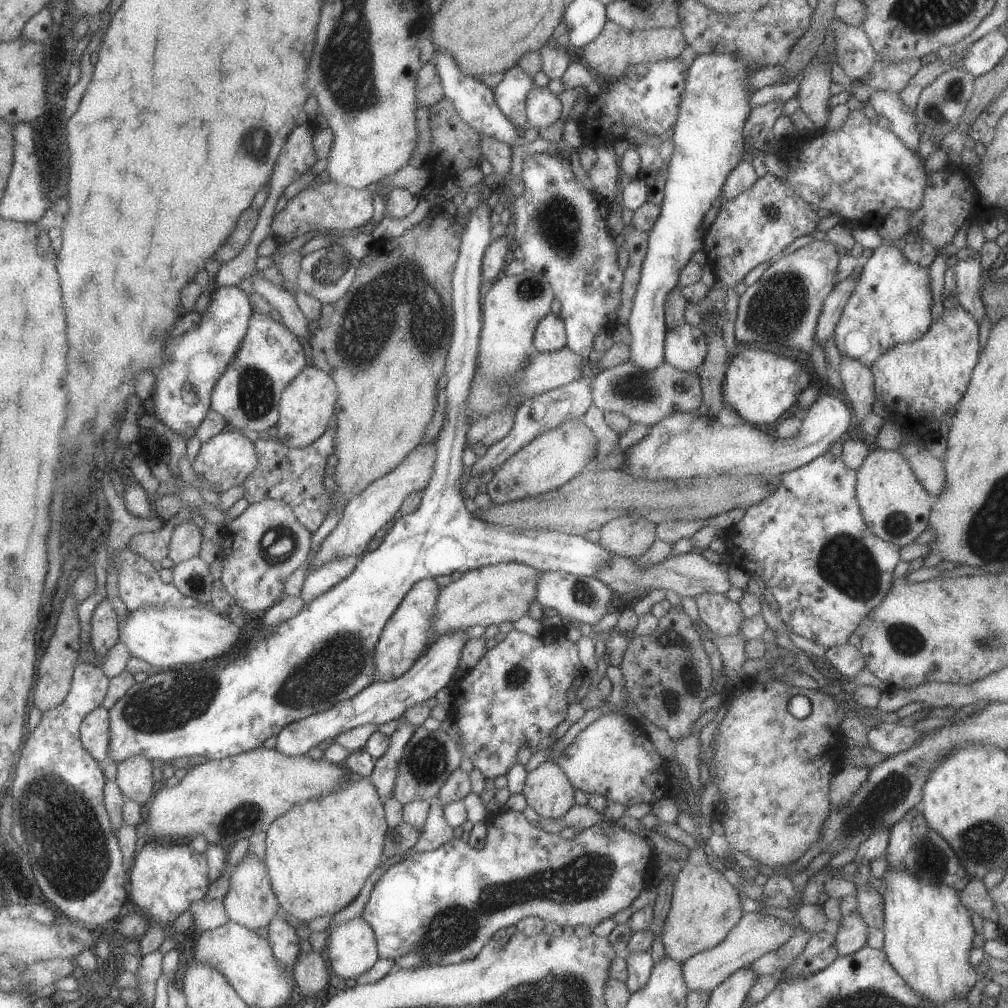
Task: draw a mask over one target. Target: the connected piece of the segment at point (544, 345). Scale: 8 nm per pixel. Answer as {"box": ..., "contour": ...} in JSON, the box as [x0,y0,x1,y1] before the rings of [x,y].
{"box":[532,312,566,352],"contour":[[[549,312],[537,322],[532,346],[538,352],[554,352],[566,347],[566,334],[559,315]]]}

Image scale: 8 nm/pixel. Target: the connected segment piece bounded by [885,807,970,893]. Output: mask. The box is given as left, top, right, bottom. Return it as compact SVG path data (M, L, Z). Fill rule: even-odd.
M920 807L907 810L903 818L890 827L885 858L889 868L901 868L931 884L945 884L951 890L955 890L955 893L963 890L970 880L951 846L935 830L927 826Z

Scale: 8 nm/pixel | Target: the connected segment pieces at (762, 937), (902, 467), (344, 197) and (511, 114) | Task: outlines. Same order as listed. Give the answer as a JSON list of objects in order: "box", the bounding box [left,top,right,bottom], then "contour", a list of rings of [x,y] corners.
[{"box":[681,912,793,992],"contour":[[[747,912],[741,916],[741,919],[735,926],[731,927],[729,934],[721,940],[714,948],[699,952],[694,956],[691,956],[688,960],[685,960],[681,964],[681,974],[685,986],[688,991],[710,992],[713,988],[716,988],[719,984],[722,984],[731,974],[734,974],[737,970],[747,966],[751,966],[752,963],[767,952],[776,950],[784,944],[793,935],[793,926],[780,920],[765,914],[761,915],[761,912]]]},{"box":[855,448,936,548],"contour":[[[878,448],[865,456],[856,471],[855,494],[867,529],[898,548],[913,543],[927,529],[927,518],[936,500],[921,487],[907,460],[898,451]]]},{"box":[270,182,372,241],"contour":[[[317,182],[297,192],[288,200],[285,208],[272,217],[270,233],[277,241],[281,239],[291,241],[317,228],[321,233],[360,228],[372,218],[372,200],[371,192],[366,187],[353,189],[333,184],[333,182]]]},{"box":[491,65,534,129],"contour":[[[518,65],[505,70],[503,78],[491,89],[500,112],[515,128],[520,129],[526,120],[525,98],[534,87],[533,77],[525,74]]]}]

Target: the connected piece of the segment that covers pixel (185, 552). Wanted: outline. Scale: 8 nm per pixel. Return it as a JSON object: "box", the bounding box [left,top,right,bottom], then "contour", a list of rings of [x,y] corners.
{"box":[167,520,201,565],"contour":[[[192,520],[175,524],[169,538],[167,557],[173,565],[194,558],[199,555],[201,542],[201,530],[193,524]]]}

